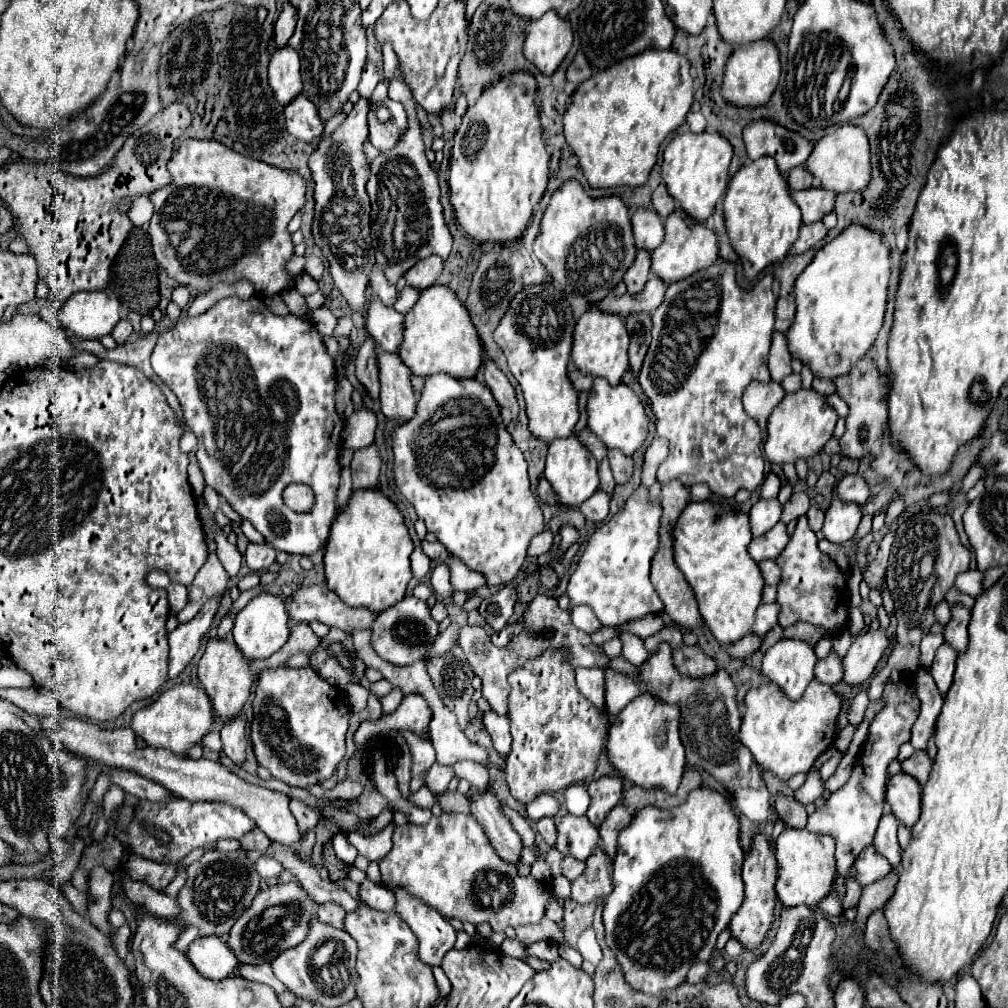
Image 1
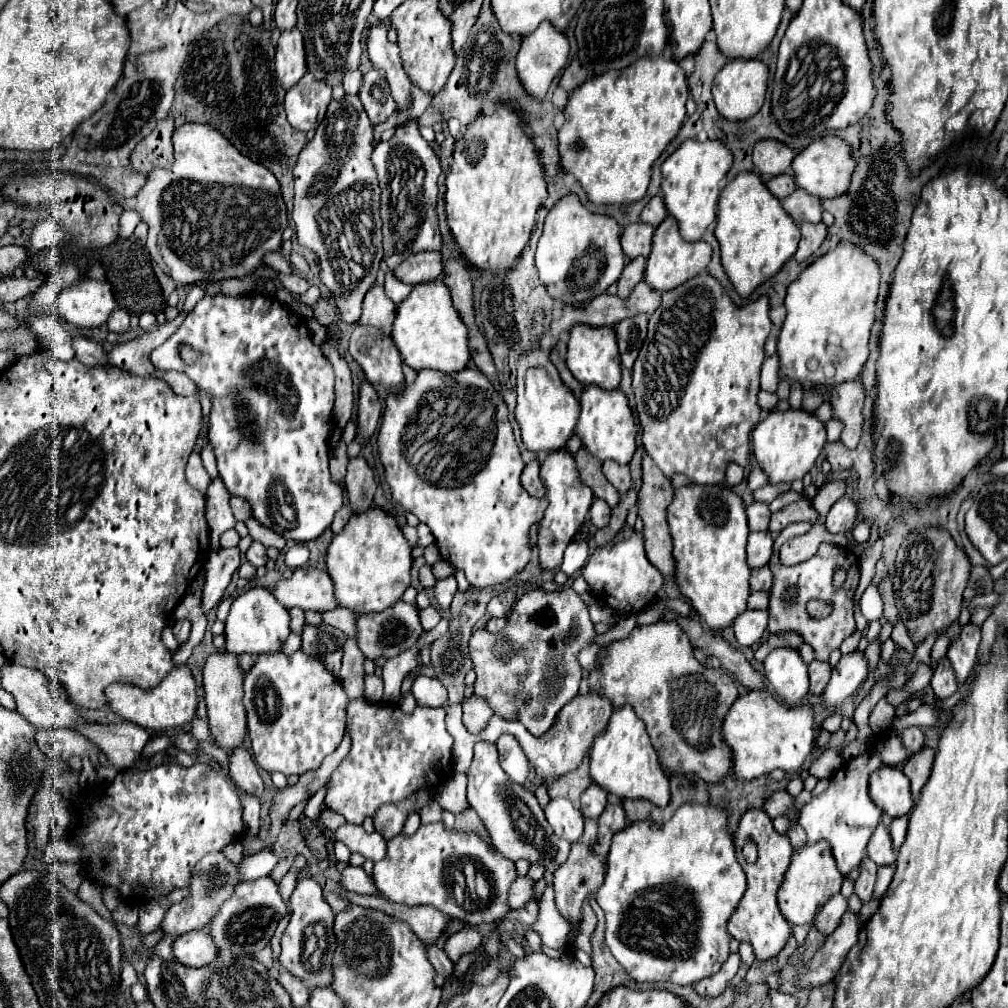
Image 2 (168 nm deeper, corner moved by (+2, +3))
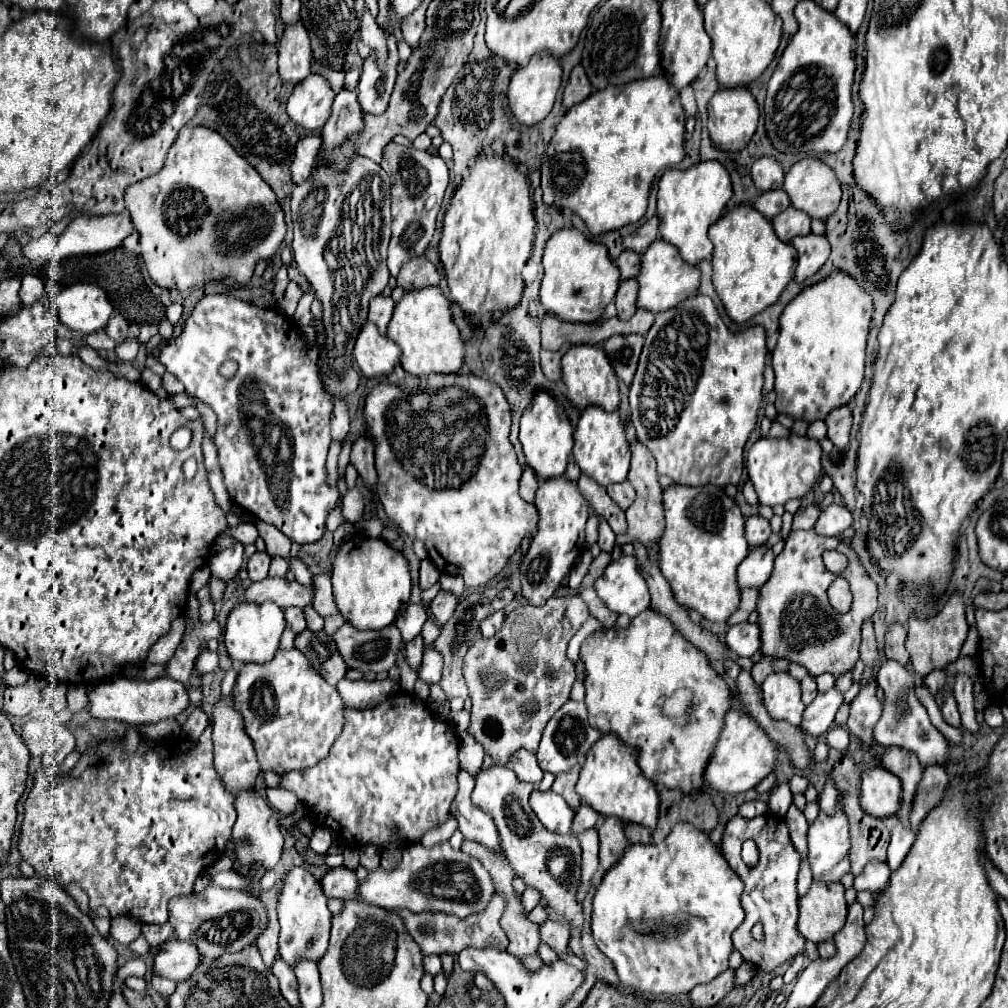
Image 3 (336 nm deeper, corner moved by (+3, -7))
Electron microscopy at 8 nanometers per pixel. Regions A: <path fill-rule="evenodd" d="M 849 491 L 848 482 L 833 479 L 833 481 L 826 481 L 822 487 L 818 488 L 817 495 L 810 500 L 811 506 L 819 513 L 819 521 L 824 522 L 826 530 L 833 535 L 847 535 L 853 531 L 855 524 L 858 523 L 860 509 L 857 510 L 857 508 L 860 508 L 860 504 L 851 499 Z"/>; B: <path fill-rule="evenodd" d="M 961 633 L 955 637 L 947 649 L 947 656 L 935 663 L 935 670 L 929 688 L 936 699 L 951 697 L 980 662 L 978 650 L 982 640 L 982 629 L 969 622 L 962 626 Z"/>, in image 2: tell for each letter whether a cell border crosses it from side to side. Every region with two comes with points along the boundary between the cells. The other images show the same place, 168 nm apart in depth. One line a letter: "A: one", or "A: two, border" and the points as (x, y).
A: two, border (848, 493), (844, 494), (828, 510), (823, 519), (824, 521)
B: two, border (945, 658), (950, 662), (954, 675), (960, 683)

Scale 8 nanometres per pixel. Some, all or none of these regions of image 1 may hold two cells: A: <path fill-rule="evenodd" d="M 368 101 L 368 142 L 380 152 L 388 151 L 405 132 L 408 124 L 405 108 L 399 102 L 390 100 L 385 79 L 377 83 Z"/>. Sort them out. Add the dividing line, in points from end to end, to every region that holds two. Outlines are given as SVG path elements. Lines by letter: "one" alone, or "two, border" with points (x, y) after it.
A: one

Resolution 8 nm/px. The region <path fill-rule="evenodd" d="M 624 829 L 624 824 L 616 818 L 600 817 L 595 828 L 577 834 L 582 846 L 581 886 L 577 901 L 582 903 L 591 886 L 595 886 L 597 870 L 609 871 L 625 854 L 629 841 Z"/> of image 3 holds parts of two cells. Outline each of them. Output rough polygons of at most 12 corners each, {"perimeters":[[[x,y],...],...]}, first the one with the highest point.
{"perimeters":[[[600,817],[599,869],[607,872],[629,846],[625,826]],[[595,828],[577,834],[582,846],[582,903],[599,870],[599,833]]]}

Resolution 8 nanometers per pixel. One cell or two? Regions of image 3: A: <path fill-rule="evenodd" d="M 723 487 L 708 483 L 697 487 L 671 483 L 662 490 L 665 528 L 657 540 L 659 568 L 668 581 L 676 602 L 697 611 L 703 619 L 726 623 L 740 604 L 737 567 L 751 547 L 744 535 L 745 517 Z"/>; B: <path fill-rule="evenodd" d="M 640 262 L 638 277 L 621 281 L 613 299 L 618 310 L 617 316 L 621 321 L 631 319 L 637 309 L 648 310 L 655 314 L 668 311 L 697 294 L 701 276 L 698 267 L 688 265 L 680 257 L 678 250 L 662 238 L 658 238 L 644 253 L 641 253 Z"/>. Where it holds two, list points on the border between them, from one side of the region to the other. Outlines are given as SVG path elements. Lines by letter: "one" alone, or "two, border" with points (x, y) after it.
A: one
B: two, border (635, 278), (638, 285), (636, 293), (637, 308)

